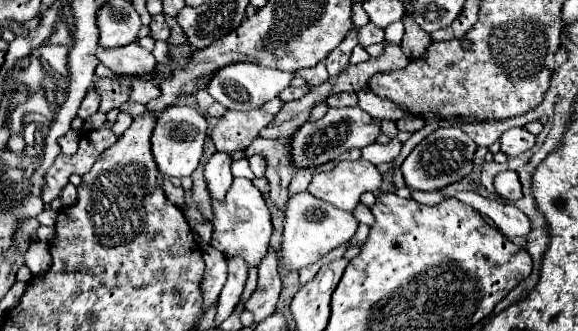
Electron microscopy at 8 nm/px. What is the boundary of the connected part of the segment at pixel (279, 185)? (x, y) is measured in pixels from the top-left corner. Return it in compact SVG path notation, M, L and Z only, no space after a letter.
M258 137L248 149L245 149L245 157L262 155L266 159L266 179L270 183L270 199L280 209L286 211L286 203L290 199L288 185L296 173L296 167L292 163L292 151L290 141L292 137L280 137L280 139L262 139Z

